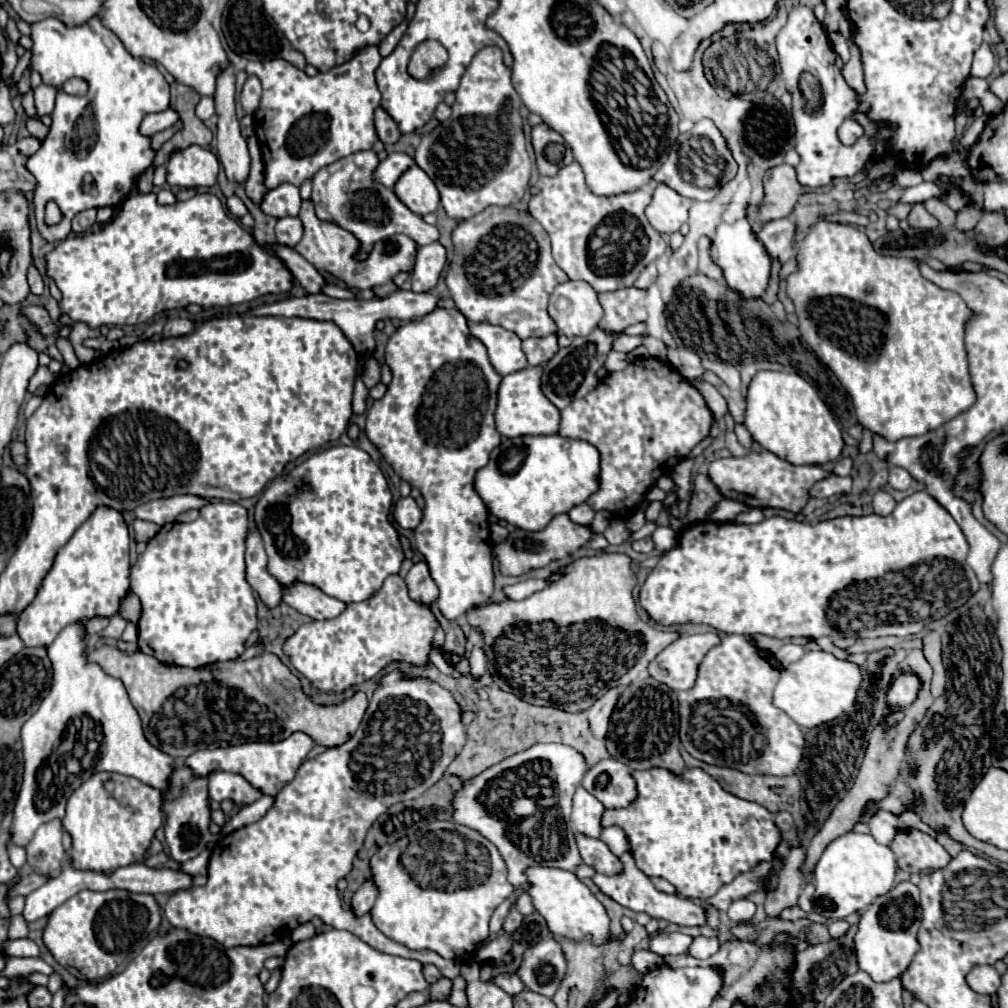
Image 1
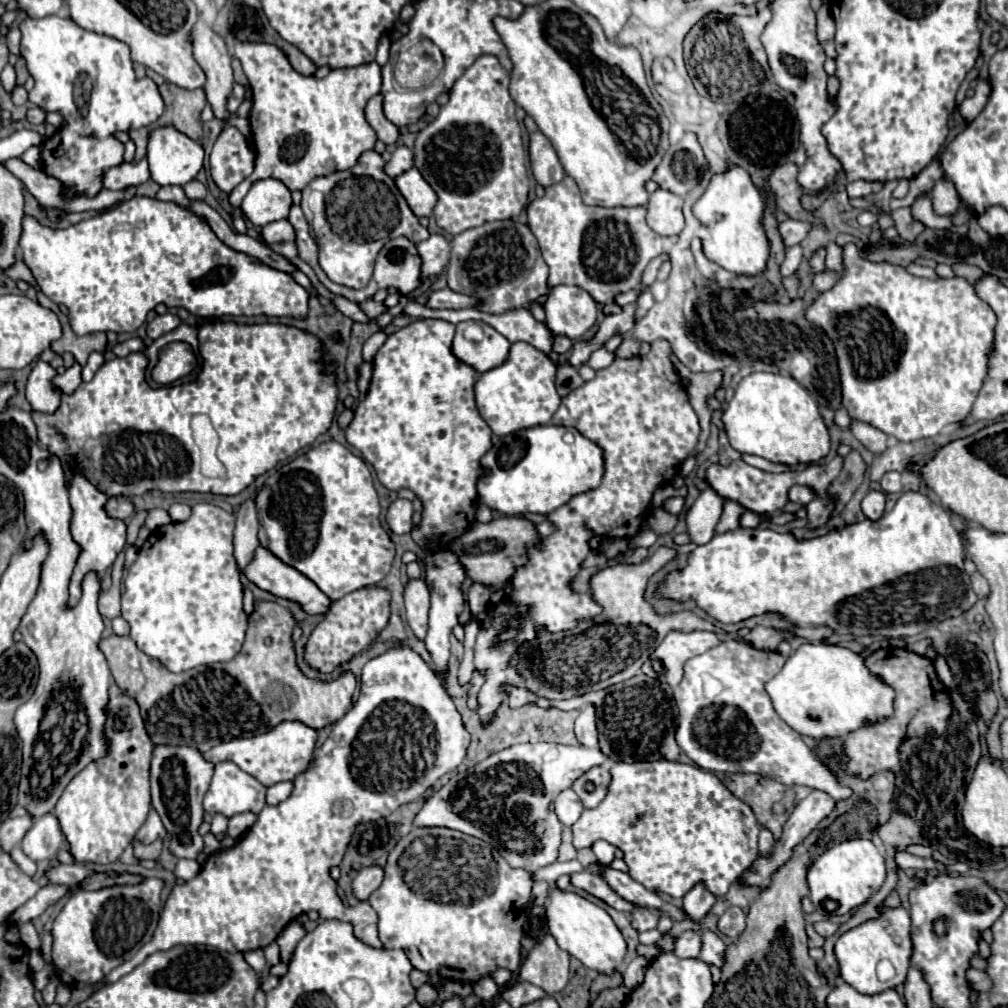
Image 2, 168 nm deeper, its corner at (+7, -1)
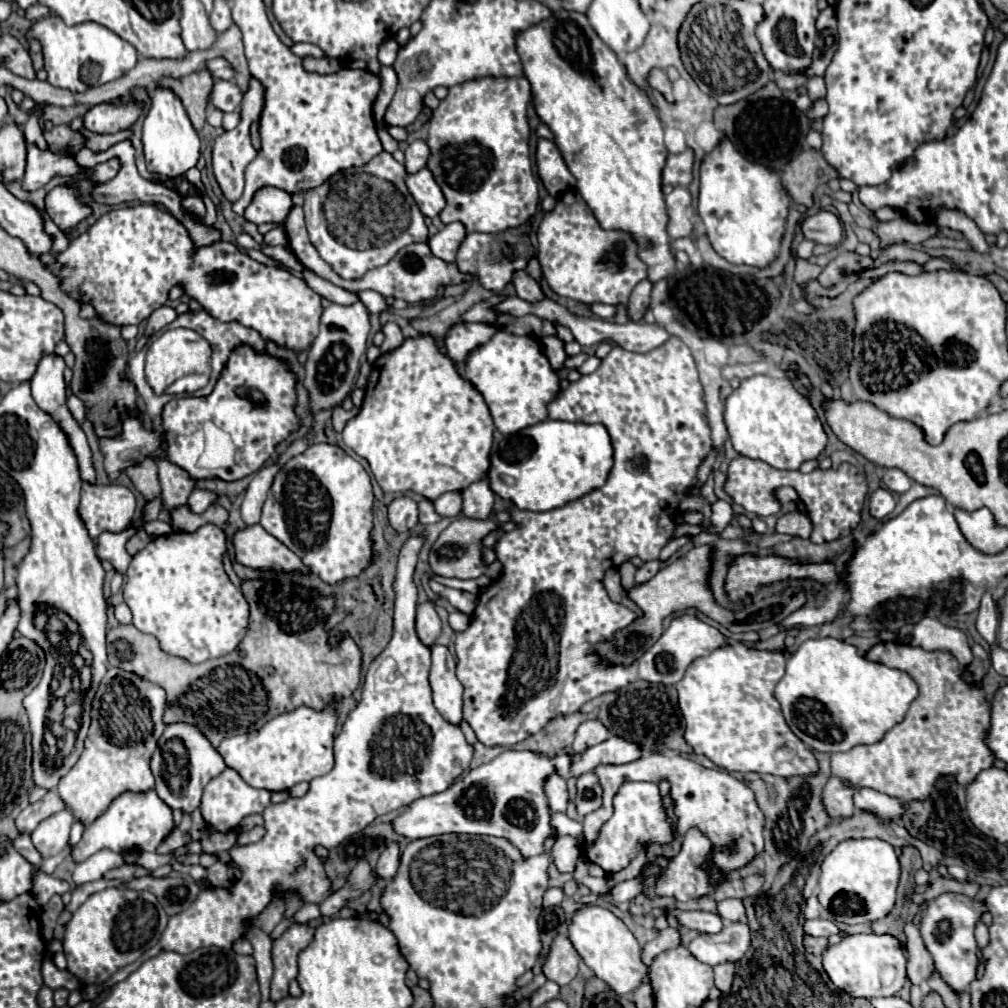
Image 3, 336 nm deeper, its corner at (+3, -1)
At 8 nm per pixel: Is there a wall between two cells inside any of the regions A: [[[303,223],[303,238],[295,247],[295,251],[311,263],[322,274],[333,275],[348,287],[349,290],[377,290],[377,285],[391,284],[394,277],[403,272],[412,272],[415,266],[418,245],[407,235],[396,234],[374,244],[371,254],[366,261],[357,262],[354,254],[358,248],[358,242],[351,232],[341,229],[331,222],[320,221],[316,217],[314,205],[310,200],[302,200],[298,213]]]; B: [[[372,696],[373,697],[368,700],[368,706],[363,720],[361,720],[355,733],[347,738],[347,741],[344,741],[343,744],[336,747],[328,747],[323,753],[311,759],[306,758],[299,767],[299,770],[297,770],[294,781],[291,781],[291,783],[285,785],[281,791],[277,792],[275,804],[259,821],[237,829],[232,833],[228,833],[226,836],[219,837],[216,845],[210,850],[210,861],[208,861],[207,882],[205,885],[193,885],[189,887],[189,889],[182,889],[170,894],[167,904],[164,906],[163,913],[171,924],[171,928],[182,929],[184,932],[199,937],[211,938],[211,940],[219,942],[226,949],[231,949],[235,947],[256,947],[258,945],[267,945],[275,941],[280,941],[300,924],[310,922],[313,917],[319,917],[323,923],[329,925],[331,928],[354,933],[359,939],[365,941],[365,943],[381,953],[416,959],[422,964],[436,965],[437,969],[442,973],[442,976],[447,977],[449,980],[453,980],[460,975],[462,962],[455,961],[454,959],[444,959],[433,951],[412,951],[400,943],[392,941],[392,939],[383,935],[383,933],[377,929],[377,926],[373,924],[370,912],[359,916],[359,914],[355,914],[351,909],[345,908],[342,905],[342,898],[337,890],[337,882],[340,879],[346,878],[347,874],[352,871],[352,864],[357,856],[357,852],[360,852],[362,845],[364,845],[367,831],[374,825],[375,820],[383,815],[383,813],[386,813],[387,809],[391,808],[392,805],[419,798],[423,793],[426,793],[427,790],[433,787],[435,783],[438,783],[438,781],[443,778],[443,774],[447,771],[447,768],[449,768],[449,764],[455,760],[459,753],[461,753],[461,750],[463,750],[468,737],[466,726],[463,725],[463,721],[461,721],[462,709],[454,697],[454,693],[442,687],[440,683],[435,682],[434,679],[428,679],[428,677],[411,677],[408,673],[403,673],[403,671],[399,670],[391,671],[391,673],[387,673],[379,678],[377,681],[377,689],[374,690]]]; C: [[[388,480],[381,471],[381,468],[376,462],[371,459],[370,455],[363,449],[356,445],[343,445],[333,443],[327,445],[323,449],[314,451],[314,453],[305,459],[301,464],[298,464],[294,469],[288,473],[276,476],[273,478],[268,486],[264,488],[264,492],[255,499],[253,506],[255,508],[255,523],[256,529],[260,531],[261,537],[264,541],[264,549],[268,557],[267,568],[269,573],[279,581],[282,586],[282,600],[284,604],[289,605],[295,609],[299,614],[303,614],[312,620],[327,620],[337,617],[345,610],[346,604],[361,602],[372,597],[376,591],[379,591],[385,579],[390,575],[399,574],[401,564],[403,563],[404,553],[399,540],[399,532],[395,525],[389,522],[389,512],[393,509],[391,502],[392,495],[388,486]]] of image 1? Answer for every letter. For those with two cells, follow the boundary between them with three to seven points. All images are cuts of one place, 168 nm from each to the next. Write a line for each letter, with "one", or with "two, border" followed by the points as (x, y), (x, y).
A: one
B: one
C: two, border (282, 586), (294, 580), (300, 580), (318, 586), (326, 594), (338, 598), (345, 604)

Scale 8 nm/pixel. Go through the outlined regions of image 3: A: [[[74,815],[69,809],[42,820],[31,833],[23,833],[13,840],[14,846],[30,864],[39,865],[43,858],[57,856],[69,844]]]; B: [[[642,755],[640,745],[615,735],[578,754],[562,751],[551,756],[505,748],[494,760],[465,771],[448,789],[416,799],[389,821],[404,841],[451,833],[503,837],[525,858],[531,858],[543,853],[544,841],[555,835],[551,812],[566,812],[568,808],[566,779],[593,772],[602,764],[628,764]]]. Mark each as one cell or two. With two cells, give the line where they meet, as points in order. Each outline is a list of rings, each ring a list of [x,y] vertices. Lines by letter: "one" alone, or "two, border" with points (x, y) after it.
A: two, border (29, 833), (32, 844), (43, 857)
B: two, border (565, 779), (557, 772), (553, 772), (543, 782), (543, 792), (551, 811)

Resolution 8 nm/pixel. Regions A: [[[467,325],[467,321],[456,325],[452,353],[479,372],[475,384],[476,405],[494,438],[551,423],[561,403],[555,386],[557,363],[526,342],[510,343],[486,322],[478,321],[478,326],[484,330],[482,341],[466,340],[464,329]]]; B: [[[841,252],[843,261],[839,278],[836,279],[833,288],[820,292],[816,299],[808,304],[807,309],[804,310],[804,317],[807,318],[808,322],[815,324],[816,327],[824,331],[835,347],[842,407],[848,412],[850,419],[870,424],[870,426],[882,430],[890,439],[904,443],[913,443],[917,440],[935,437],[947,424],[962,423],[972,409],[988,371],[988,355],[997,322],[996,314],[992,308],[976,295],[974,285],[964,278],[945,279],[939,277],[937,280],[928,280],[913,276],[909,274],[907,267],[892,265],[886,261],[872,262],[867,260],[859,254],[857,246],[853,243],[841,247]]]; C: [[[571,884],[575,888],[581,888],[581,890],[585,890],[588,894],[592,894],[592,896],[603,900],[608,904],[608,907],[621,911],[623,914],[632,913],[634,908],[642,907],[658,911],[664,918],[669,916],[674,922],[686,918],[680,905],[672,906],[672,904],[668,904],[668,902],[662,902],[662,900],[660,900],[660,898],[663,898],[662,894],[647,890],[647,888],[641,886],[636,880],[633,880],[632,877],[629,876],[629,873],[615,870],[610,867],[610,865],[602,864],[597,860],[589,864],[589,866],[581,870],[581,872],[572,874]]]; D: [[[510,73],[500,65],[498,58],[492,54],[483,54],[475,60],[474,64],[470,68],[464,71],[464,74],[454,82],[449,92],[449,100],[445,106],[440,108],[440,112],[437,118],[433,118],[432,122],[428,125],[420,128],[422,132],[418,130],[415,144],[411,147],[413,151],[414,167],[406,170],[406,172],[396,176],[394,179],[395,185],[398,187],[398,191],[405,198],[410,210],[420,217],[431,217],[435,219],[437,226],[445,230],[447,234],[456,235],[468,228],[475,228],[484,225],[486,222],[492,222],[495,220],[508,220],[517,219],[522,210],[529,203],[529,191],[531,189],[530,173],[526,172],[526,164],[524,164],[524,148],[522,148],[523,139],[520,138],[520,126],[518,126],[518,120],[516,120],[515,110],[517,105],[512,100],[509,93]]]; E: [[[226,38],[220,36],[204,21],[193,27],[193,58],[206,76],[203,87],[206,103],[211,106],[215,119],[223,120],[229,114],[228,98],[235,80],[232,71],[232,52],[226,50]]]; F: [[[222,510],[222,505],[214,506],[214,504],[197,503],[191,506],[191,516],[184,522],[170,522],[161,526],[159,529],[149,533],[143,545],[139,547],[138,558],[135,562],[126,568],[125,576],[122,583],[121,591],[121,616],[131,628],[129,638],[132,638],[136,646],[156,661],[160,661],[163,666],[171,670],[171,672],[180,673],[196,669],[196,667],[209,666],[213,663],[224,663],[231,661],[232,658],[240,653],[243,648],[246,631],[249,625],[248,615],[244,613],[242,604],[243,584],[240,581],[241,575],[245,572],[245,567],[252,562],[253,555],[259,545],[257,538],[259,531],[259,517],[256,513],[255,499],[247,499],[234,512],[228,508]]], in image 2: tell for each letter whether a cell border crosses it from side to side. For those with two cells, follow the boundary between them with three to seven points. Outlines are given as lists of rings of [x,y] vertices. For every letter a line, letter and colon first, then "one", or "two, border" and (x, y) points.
A: two, border (511, 343), (507, 358), (502, 363), (479, 373)
B: one
C: two, border (586, 869), (597, 873), (614, 892), (637, 906)
D: two, border (414, 166), (436, 194), (437, 199), (432, 215)
E: one
F: two, border (235, 512), (232, 552), (241, 574)

